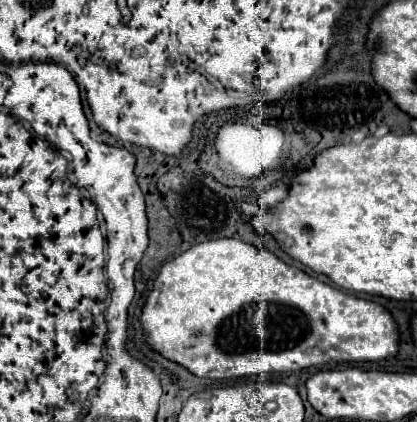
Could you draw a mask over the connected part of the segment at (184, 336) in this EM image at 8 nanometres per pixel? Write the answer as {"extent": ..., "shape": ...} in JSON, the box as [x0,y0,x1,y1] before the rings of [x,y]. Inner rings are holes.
{"extent":[139,239,399,379],"shape":[[[239,239],[205,241],[167,261],[139,323],[155,353],[209,379],[299,371],[331,361],[379,361],[393,357],[399,345],[397,327],[381,305],[325,285]]]}

